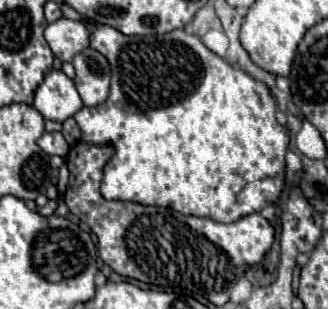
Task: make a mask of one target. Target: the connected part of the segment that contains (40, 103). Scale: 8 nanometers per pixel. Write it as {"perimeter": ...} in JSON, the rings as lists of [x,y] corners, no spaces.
{"perimeter":[[[62,70],[48,72],[34,94],[34,108],[44,118],[56,122],[64,122],[66,118],[74,116],[82,106],[84,104],[74,82]]]}

